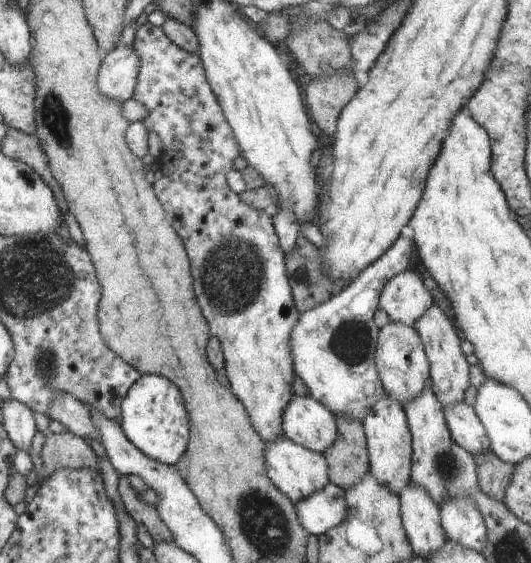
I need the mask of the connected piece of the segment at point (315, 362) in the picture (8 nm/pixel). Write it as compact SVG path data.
M400 236L377 262L368 266L356 279L350 280L342 291L338 290L327 302L300 314L299 320L293 327L289 346L294 373L304 381L310 391L310 397L326 406L334 416L363 421L366 412L384 394L375 366L379 329L374 323L374 313L379 309L379 297L386 282L408 269L415 250L413 240Z

